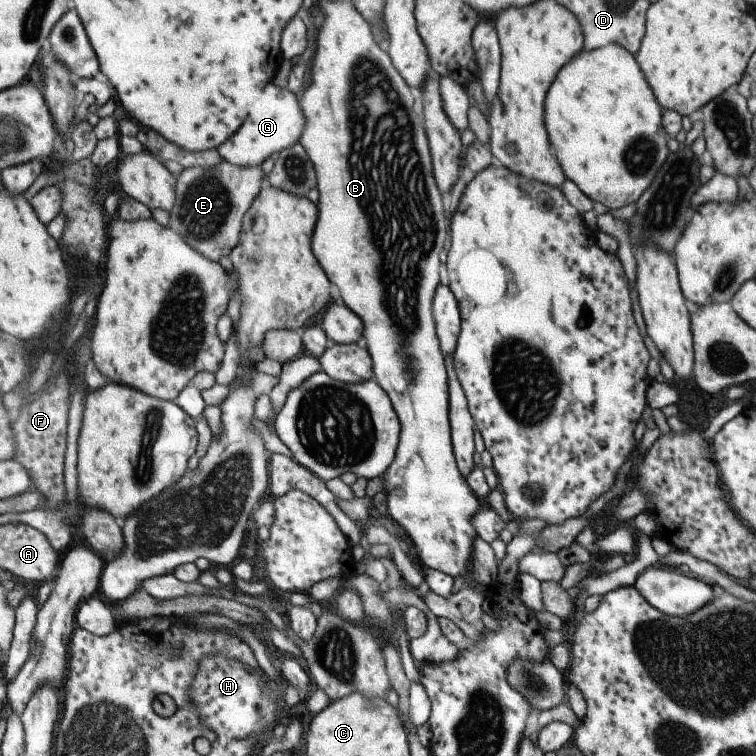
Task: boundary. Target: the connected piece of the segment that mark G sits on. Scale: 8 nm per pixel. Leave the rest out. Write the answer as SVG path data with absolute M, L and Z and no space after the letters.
M267 84L263 88L263 94L259 96L259 100L249 108L245 121L216 150L221 159L228 161L231 165L240 168L259 167L271 154L278 154L281 150L298 143L304 127L305 118L298 97L289 90L281 90L273 84Z

